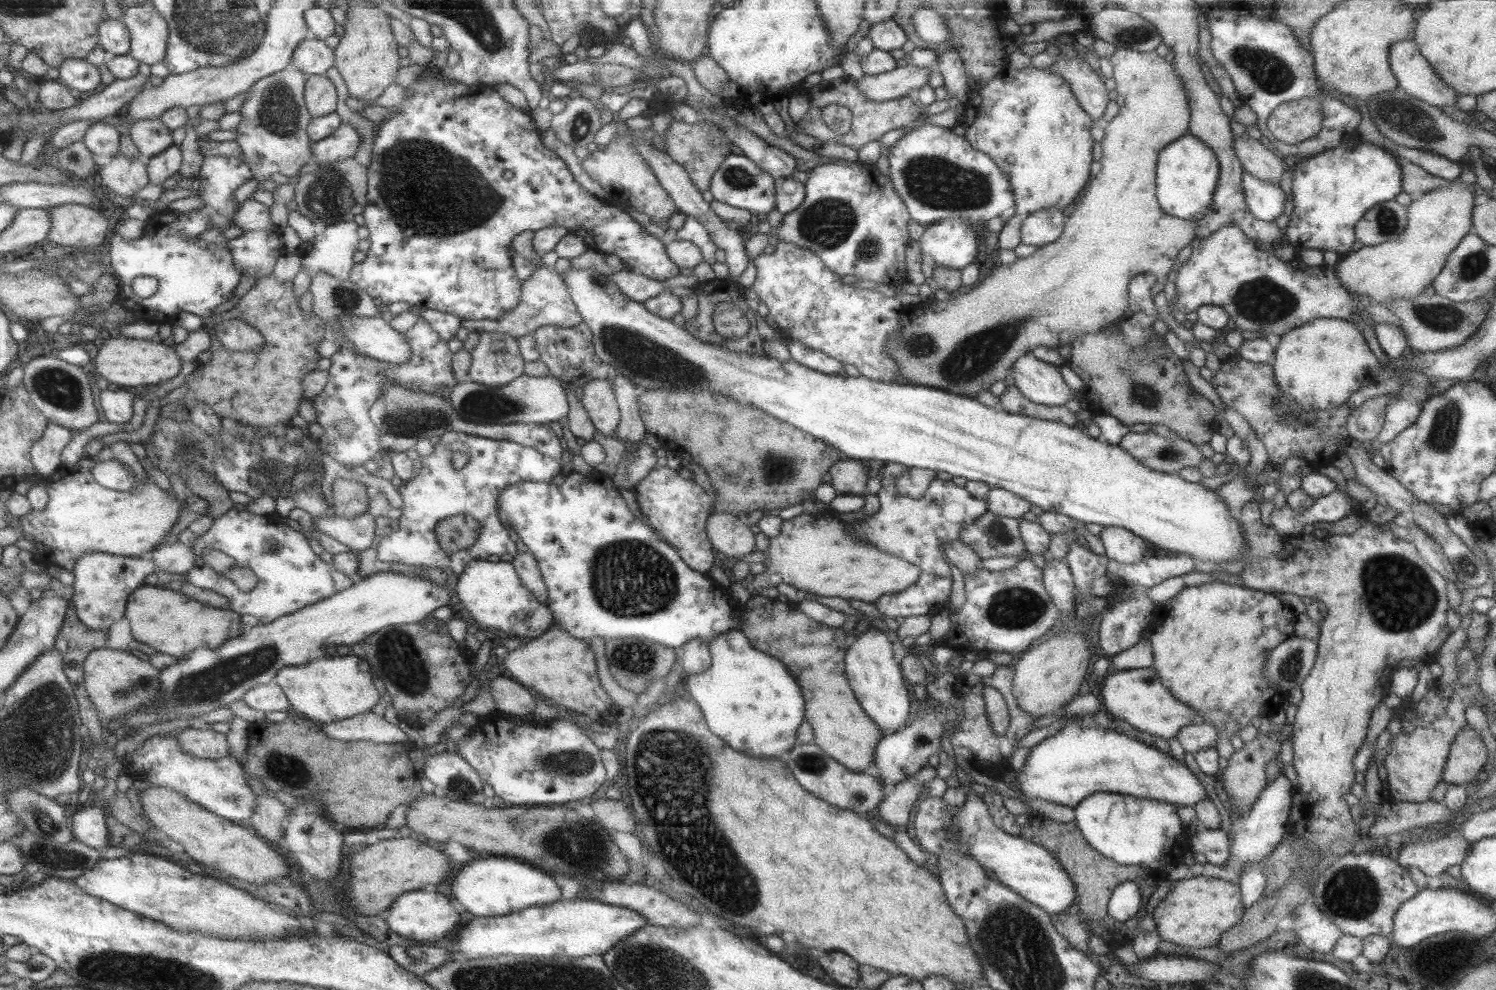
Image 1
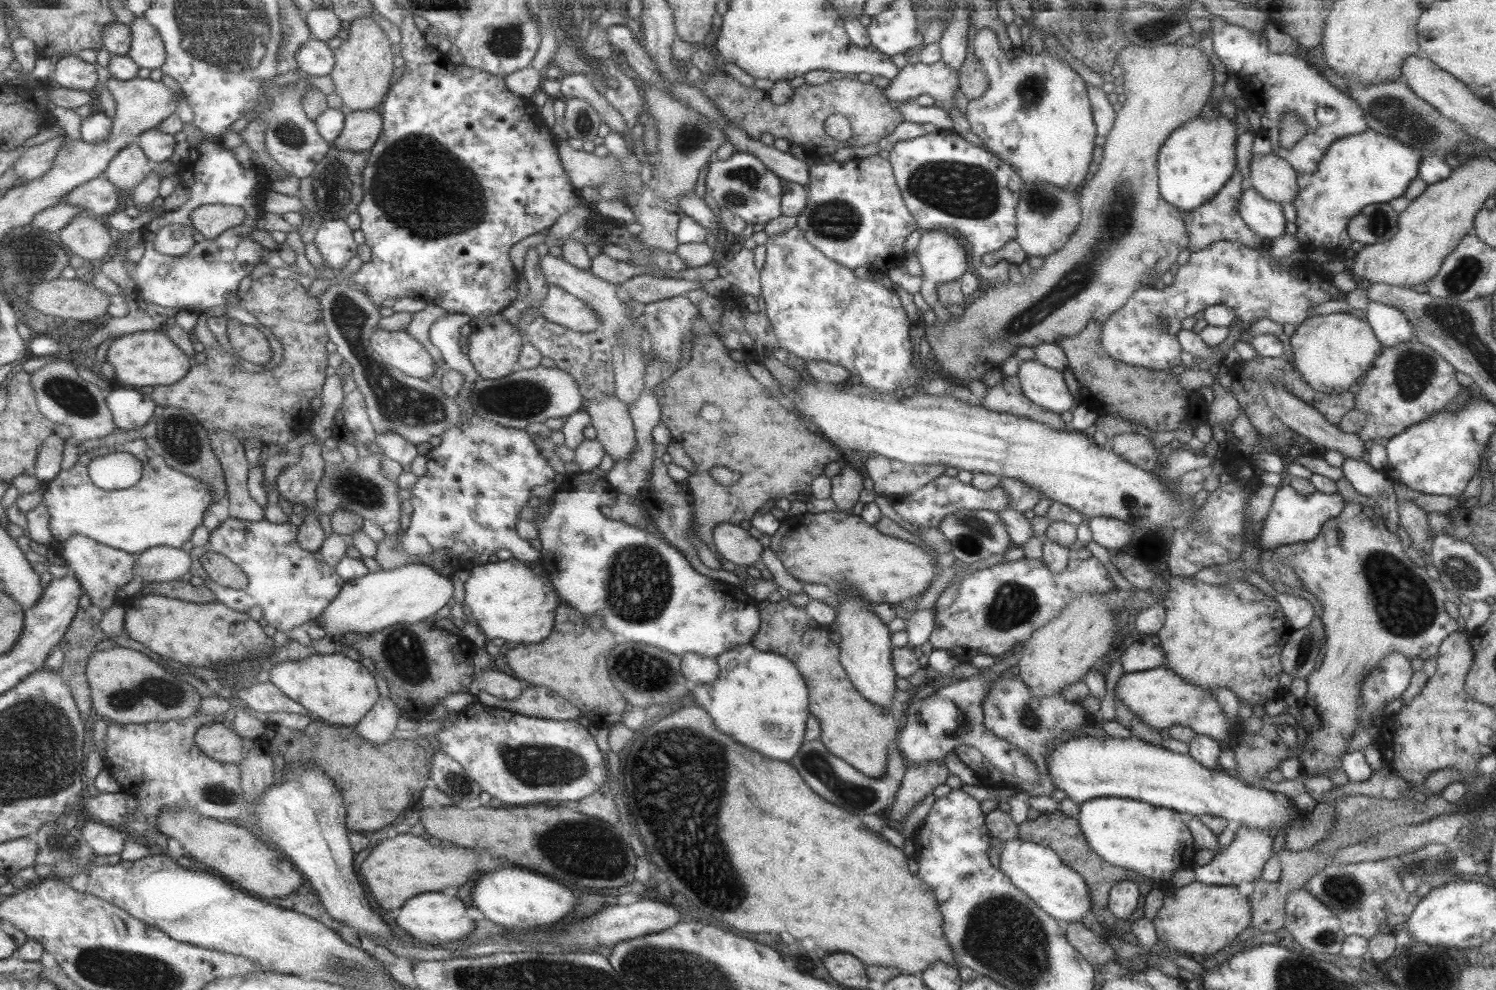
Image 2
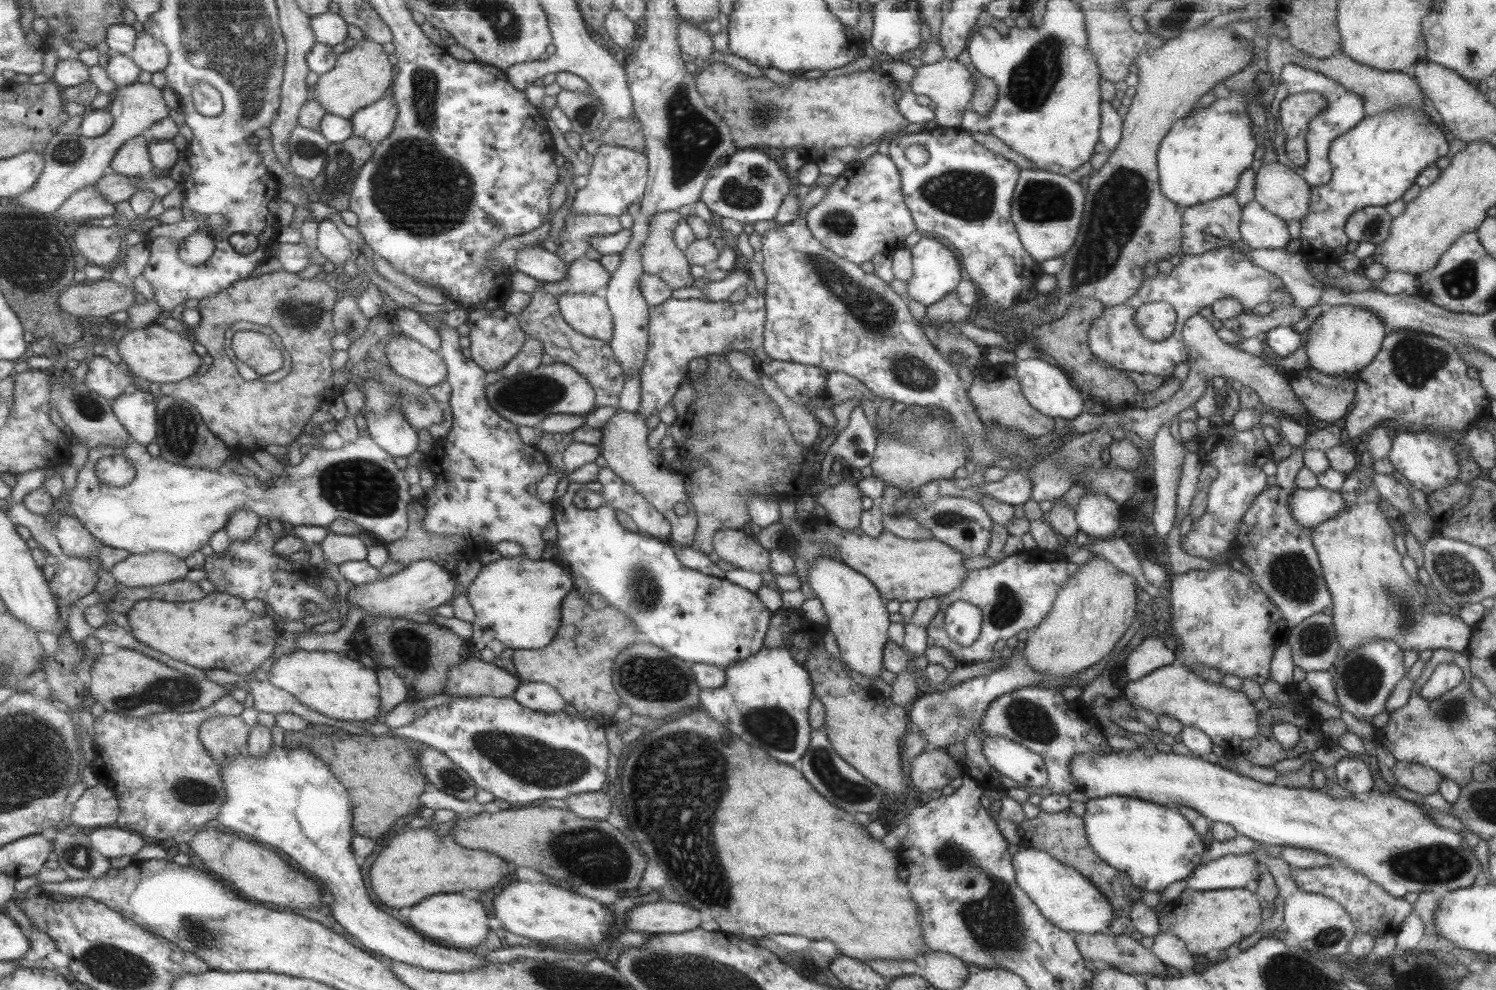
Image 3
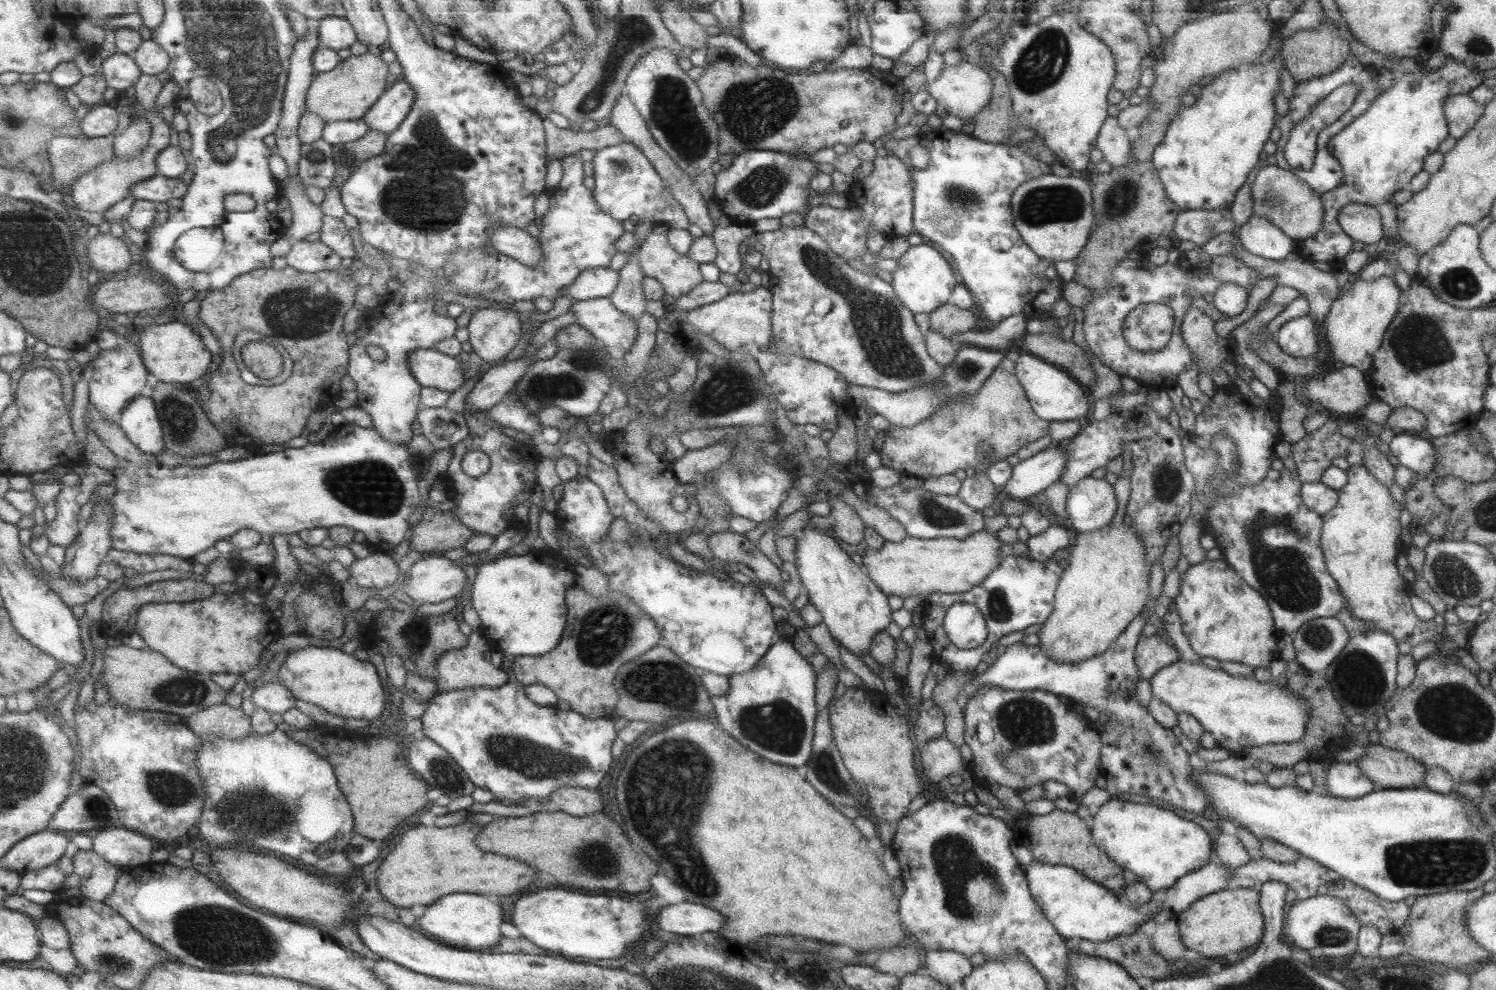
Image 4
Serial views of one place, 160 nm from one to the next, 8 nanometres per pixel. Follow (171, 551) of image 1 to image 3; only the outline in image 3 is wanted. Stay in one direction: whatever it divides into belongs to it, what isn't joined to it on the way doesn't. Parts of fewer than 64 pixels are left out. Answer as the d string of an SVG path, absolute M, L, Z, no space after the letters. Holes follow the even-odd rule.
M171 552L132 554L111 570L120 586L144 587L185 579L189 574L185 559Z

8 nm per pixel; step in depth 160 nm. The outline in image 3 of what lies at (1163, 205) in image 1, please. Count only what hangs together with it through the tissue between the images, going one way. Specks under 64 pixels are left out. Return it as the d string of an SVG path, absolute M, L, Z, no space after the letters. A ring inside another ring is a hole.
M1243 90L1231 91L1228 99L1195 108L1165 133L1156 154L1158 181L1165 198L1177 206L1190 207L1234 192L1239 175L1258 155L1244 110L1245 94Z

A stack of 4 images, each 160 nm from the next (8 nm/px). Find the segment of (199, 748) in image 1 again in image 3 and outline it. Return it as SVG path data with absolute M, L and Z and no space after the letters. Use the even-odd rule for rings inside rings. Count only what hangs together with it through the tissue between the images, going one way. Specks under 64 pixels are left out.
M240 715L218 716L200 726L200 740L223 767L247 754L251 733L251 726L245 724Z

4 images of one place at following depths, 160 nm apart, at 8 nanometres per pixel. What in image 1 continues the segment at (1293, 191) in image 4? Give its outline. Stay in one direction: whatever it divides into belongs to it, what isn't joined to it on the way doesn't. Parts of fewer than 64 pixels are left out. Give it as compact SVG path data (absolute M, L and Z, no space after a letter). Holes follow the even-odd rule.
M1247 133L1234 137L1232 145L1243 170L1251 173L1256 179L1278 184L1287 169L1282 156L1272 149L1268 150Z

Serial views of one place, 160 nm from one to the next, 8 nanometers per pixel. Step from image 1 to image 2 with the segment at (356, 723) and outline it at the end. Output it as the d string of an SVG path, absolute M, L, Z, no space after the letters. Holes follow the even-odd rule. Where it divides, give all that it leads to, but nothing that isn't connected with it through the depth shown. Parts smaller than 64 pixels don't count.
M388 697L379 699L377 704L364 716L363 720L353 725L357 735L375 744L387 744L394 740L397 722L401 718L401 709Z

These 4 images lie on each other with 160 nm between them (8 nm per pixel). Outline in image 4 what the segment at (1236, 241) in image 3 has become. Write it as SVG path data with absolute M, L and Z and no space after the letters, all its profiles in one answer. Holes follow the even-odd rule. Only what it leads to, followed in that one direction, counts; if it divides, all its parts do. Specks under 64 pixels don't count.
M1201 207L1185 209L1175 217L1173 230L1180 241L1189 240L1198 248L1220 232L1232 232L1234 220L1227 207L1212 211Z

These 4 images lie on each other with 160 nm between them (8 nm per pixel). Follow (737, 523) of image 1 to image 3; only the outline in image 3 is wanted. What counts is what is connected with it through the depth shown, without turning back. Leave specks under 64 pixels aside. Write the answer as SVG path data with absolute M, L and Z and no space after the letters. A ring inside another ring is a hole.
M726 528L714 532L712 548L715 553L715 558L721 558L725 562L730 562L736 568L757 572L759 574L765 572L765 570L769 571L769 552L760 546L757 538L753 534L747 535L741 529Z

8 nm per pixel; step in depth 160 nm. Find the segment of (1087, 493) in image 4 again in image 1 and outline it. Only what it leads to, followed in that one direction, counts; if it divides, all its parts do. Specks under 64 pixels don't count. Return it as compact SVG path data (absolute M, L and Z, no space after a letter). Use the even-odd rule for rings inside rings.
M1103 526L1098 536L1108 560L1119 564L1135 564L1145 556L1145 542L1124 528Z

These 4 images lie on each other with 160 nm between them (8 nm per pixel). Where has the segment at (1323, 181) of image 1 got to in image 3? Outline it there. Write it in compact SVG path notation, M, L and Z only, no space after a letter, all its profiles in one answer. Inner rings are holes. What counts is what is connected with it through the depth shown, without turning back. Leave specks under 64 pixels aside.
M1398 106L1395 110L1382 112L1375 116L1366 116L1351 130L1334 138L1328 148L1328 163L1331 165L1329 182L1319 186L1310 186L1308 211L1300 221L1299 252L1307 262L1333 262L1346 252L1345 246L1350 240L1344 235L1344 224L1349 215L1363 207L1384 207L1400 198L1417 178L1417 175L1435 161L1448 154L1448 141L1443 131L1429 120L1429 116L1410 106Z

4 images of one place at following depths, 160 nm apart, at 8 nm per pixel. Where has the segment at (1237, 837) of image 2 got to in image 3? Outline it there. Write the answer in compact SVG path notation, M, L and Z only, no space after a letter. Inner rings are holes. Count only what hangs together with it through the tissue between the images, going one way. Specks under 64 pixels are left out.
M1251 853L1226 854L1197 865L1185 878L1186 887L1194 891L1216 891L1243 888L1251 880L1258 881L1261 868Z

